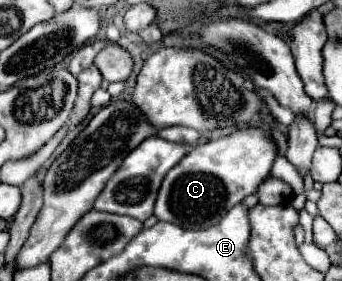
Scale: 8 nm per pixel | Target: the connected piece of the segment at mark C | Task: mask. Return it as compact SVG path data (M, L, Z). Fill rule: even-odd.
M242 127L234 133L194 147L164 177L154 215L186 229L206 229L222 219L222 213L254 193L272 169L276 145L260 127Z

